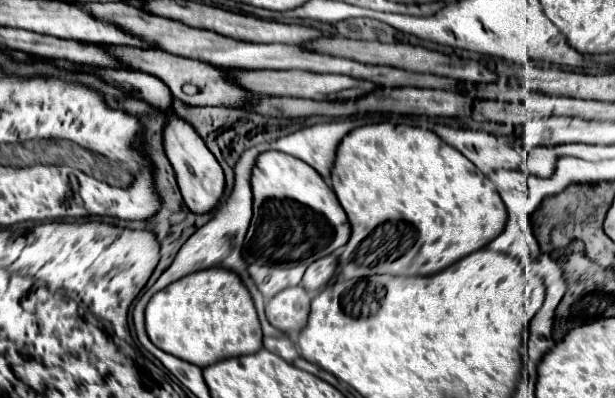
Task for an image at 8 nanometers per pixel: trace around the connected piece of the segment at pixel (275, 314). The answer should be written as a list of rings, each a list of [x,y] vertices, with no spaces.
[[[300,285],[280,291],[266,303],[266,317],[270,325],[280,329],[282,333],[300,331],[308,321],[308,313],[310,297]]]

